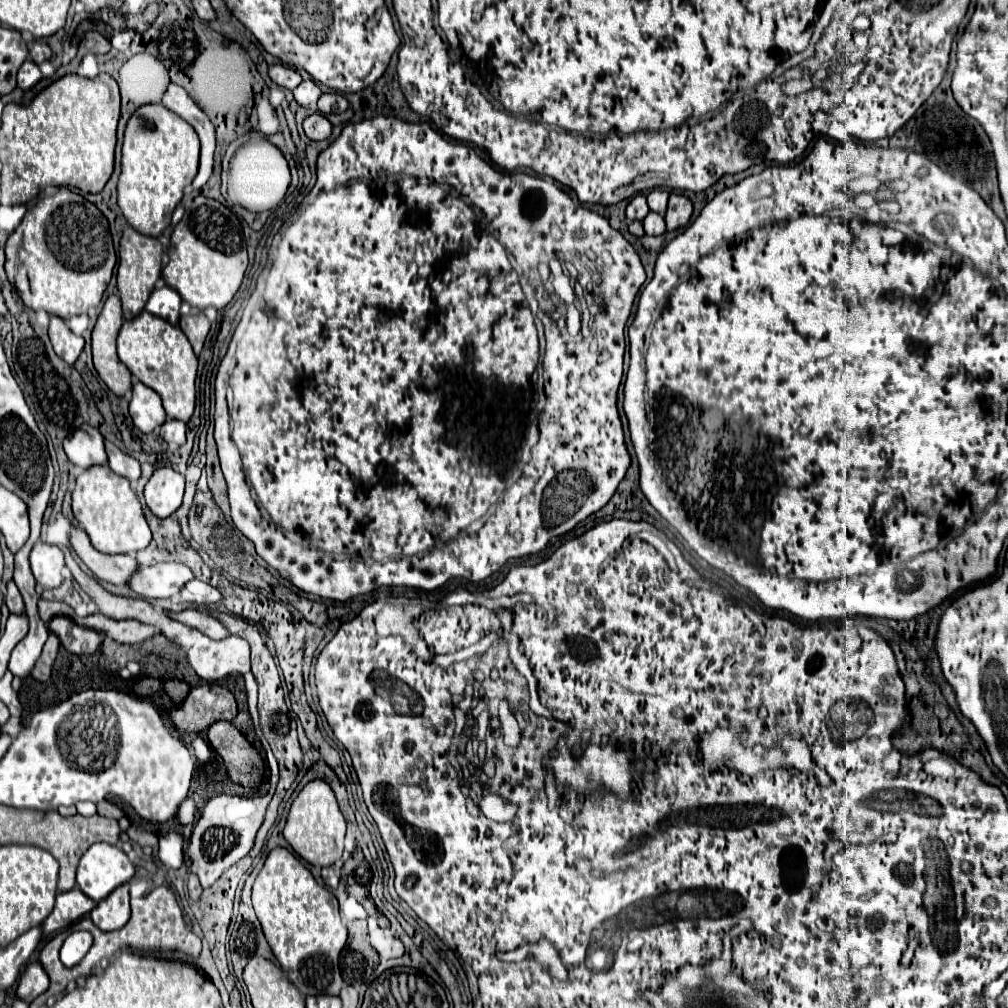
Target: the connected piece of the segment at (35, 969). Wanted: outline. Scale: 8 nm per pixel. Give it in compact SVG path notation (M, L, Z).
M33 963L25 969L25 973L19 979L19 987L17 987L17 997L25 1003L31 1003L37 995L41 995L41 991L45 991L49 985L49 977L43 971L43 967L39 963Z

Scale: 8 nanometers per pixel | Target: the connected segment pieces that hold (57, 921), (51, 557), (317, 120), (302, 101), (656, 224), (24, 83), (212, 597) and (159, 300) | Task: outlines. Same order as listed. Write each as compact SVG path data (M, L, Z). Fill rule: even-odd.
M73 887L71 891L59 893L53 913L51 913L51 915L45 919L45 923L41 925L41 929L43 929L43 939L47 939L49 935L57 933L59 929L69 927L71 923L75 923L75 921L81 919L83 915L89 915L89 911L91 911L95 905L97 905L97 903L91 901L89 897L83 897L83 893L79 893L77 887Z
M37 541L31 551L31 571L35 575L35 581L43 589L55 589L61 585L61 569L65 567L63 563L63 553L59 547L47 545Z
M315 113L315 115L309 115L305 121L303 121L303 131L309 139L313 141L323 141L331 135L331 123L321 115L321 113Z
M303 81L301 85L295 87L293 95L295 95L295 101L297 101L299 105L303 105L303 107L313 107L313 105L317 103L319 95L321 95L321 89L317 87L315 81Z
M649 211L647 217L643 219L643 227L645 227L645 235L661 235L665 233L665 219L659 213Z
M27 59L27 61L23 63L23 67L19 69L19 75L17 75L19 87L21 87L23 91L27 91L27 89L33 87L39 79L41 79L41 71L39 71L37 63L33 63L31 59Z
M199 579L189 581L183 589L181 589L181 603L191 603L191 605L201 605L201 607L209 607L215 603L221 603L221 593L211 587L201 583Z
M161 287L155 289L145 305L145 311L169 321L171 325L177 325L179 321L179 305L181 305L181 297L179 293L175 293L175 289L171 287Z

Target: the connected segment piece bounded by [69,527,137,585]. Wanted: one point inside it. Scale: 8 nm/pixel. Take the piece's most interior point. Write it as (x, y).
(115, 569)

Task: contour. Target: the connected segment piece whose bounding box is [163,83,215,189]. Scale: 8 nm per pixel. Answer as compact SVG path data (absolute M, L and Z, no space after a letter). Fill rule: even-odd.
M171 83L163 95L163 105L183 117L199 135L201 141L201 159L199 159L199 171L193 179L193 189L201 189L213 171L213 151L215 151L215 127L207 119L207 115L191 101L187 91L175 83Z

